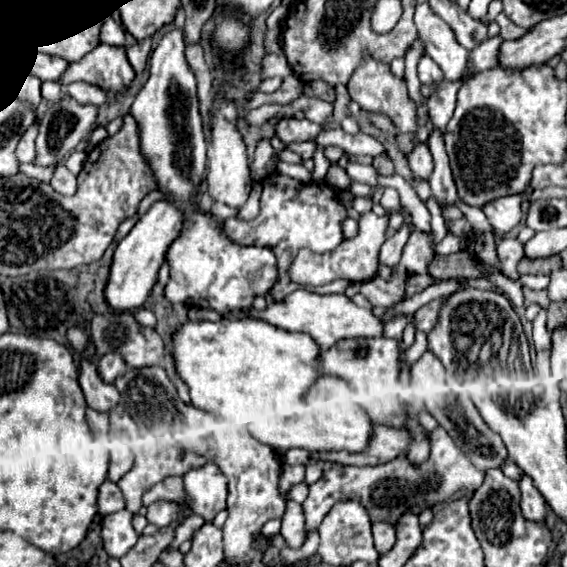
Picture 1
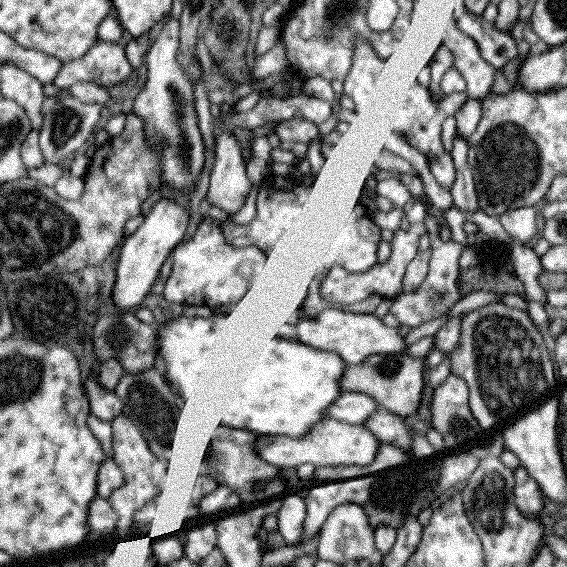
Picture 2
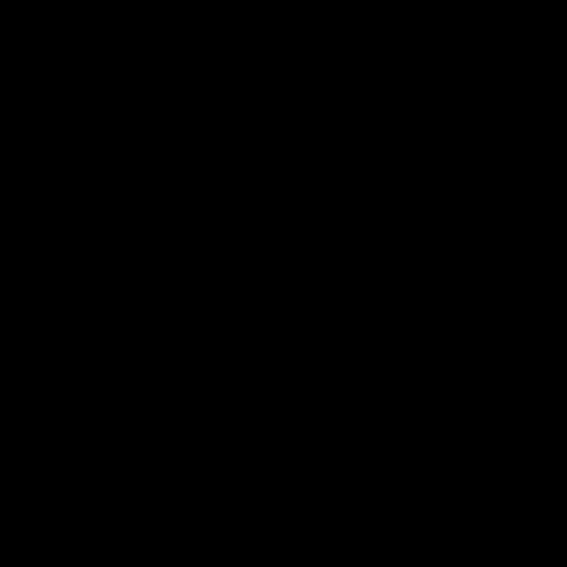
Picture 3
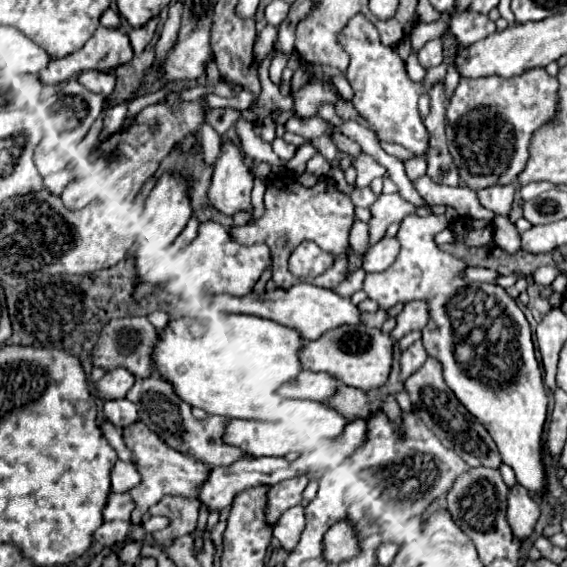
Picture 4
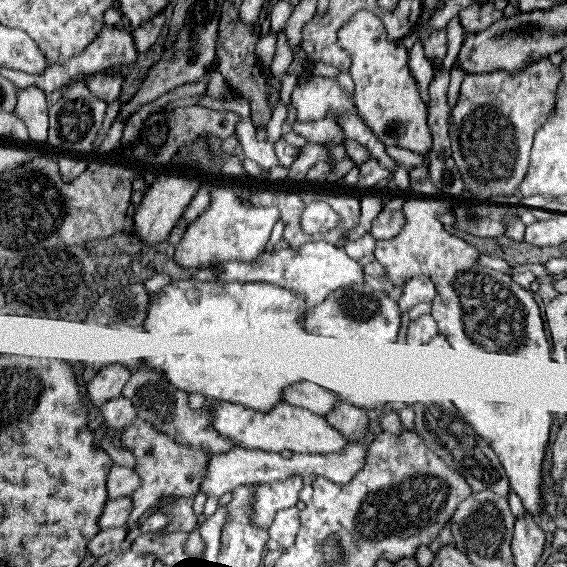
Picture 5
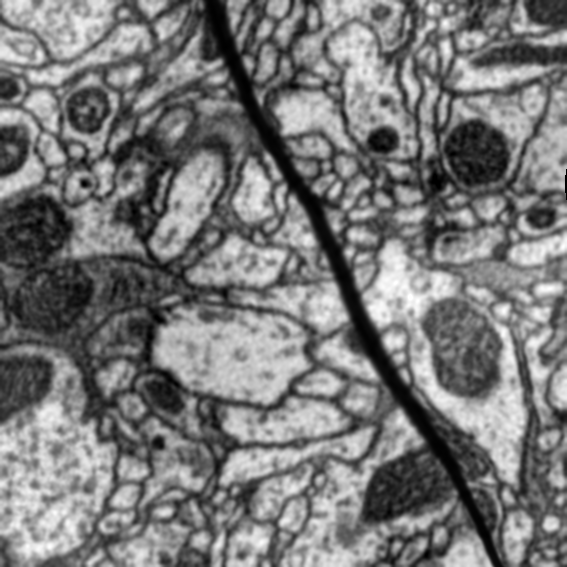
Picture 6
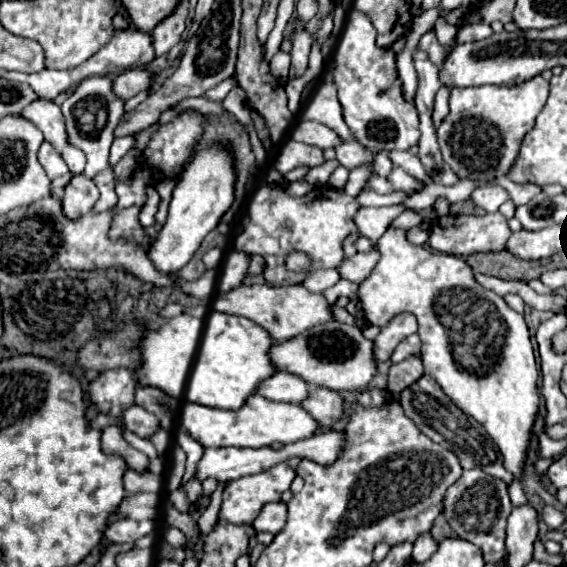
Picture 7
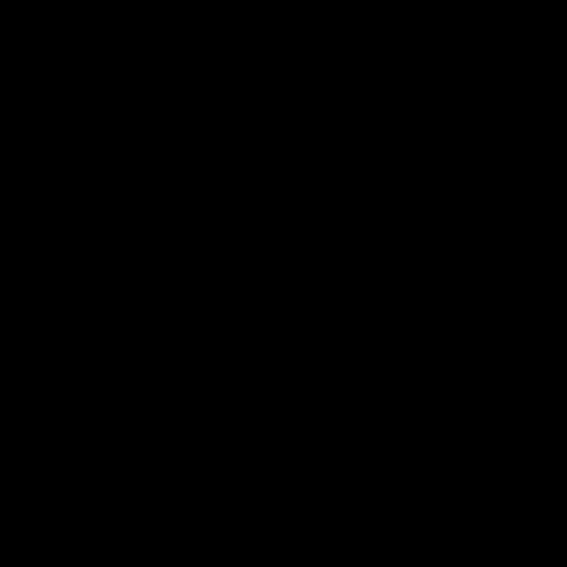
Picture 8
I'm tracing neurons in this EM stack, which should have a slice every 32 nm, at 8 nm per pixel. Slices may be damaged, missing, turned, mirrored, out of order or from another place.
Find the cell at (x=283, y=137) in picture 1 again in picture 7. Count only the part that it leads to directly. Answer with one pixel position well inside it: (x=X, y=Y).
(x=311, y=133)

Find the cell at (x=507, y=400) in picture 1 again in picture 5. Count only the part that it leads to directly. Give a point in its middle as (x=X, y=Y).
(x=491, y=320)

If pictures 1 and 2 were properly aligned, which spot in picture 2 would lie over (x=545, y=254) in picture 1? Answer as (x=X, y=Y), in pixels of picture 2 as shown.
(x=565, y=268)

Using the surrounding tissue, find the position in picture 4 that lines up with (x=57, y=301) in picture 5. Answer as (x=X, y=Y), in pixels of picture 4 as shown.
(x=60, y=333)

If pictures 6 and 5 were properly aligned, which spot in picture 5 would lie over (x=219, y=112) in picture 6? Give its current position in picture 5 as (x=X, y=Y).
(x=198, y=121)

